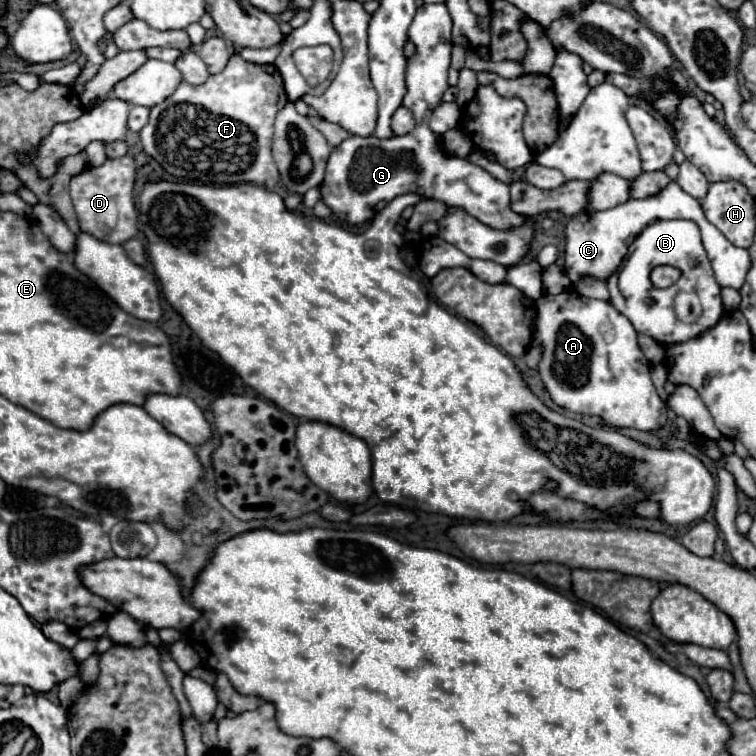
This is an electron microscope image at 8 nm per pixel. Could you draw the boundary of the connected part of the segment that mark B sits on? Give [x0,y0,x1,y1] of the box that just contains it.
[606,220,722,346]

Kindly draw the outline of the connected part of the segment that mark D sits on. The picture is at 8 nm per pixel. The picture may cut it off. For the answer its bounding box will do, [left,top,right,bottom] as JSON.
[70,156,138,244]

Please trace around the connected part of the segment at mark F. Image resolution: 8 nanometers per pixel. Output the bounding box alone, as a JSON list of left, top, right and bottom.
[140,54,286,188]

